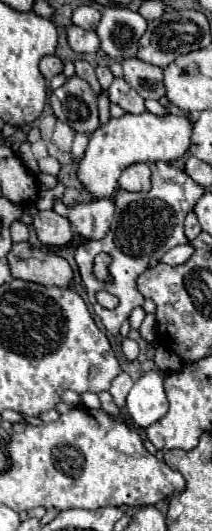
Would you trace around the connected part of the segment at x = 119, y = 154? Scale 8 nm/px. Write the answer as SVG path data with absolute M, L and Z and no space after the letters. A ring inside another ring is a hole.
M148 111L140 115L124 113L118 119L110 119L106 125L100 125L86 147L86 153L78 165L78 179L94 197L112 197L118 187L118 177L122 169L132 163L148 161L178 161L190 149L194 121L186 115L152 115Z

